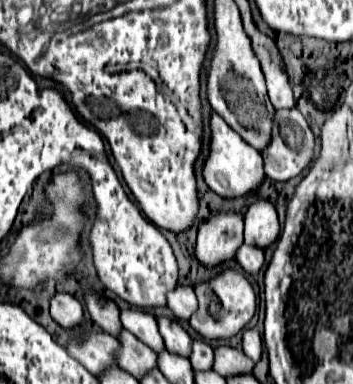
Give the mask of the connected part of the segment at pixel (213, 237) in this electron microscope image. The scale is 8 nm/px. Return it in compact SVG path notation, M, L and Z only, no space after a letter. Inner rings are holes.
M213 215L199 225L195 257L201 265L213 269L221 263L233 261L237 249L243 245L243 217L241 215Z

